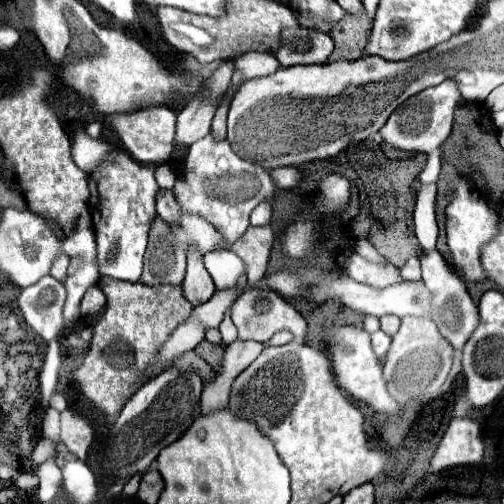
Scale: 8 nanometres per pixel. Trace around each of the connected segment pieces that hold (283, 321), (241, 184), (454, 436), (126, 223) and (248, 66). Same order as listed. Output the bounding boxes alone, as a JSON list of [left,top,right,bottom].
[[232,288,308,342],[174,134,276,246],[432,418,484,472],[90,150,158,282],[234,52,280,80]]

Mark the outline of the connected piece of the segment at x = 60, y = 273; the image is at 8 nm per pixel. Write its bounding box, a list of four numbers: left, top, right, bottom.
[50,254,68,280]

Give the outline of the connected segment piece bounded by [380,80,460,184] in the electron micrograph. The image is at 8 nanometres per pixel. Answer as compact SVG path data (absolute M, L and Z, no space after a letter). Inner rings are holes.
M444 80L438 86L426 88L414 96L410 96L406 102L402 102L388 118L388 122L380 128L382 138L402 150L418 150L428 154L426 170L422 170L422 184L434 184L440 174L440 144L450 136L452 122L454 122L454 110L460 102L460 90L454 80Z

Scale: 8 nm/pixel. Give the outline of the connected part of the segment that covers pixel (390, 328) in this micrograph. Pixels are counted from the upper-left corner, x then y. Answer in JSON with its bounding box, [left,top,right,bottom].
[380,316,400,336]

